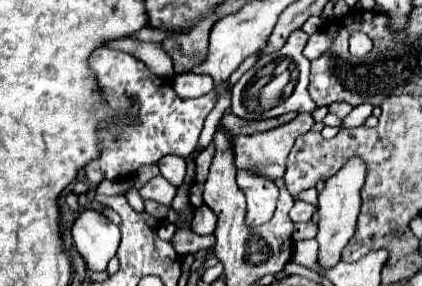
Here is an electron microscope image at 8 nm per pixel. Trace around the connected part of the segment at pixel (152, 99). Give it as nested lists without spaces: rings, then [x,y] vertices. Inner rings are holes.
[[[109,47],[97,49],[91,55],[89,65],[97,73],[101,91],[105,91],[105,97],[109,99],[111,107],[115,107],[121,113],[131,103],[131,95],[137,97],[137,103],[141,107],[141,123],[133,123],[133,127],[123,127],[123,133],[119,137],[115,137],[113,133],[101,135],[103,153],[99,159],[85,167],[85,177],[89,183],[101,183],[103,179],[121,179],[133,175],[133,171],[137,171],[141,165],[157,163],[165,155],[187,157],[195,151],[205,117],[217,103],[215,89],[197,99],[181,99],[175,95],[171,81],[151,73],[145,67],[145,63],[137,61],[135,57]]]

